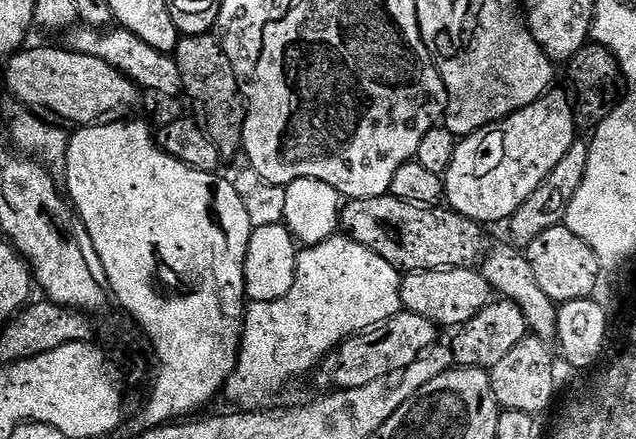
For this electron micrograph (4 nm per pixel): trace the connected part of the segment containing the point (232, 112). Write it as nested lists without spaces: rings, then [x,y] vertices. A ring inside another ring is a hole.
[[[204,33],[194,37],[182,36],[177,43],[175,60],[181,76],[181,88],[193,100],[192,112],[202,129],[215,143],[222,159],[229,159],[242,152],[243,123],[245,122],[245,99],[231,67],[231,59],[223,51],[216,36]]]

